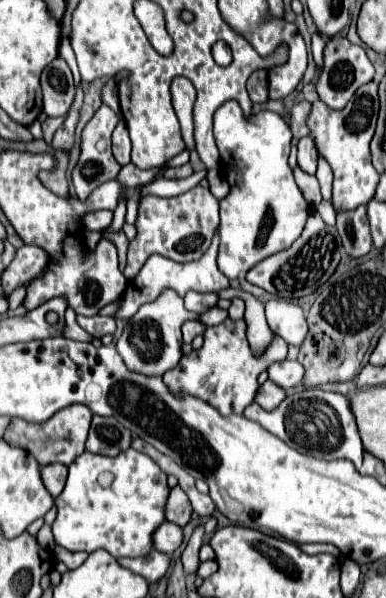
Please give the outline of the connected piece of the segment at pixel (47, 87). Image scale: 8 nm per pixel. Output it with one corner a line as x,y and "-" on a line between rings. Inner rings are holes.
55,57
43,69
41,89
43,89
43,113
47,117
67,115
75,99
75,85
73,85
71,69
63,57

